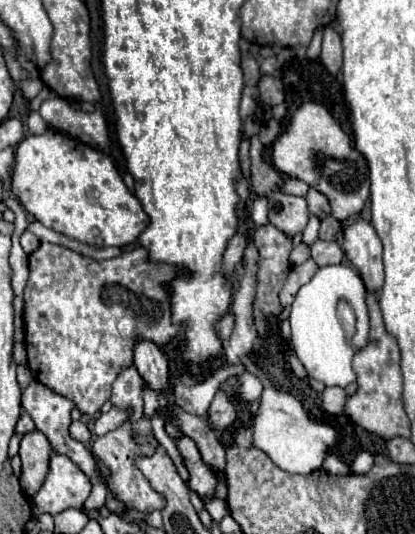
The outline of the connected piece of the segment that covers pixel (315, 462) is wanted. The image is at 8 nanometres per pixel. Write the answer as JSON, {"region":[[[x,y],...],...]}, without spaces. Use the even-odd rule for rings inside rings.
{"region":[[[265,387],[261,395],[261,407],[255,415],[255,435],[253,445],[265,451],[277,467],[289,473],[307,475],[321,469],[325,457],[335,447],[337,435],[335,429],[327,423],[315,421],[307,415],[299,399],[289,393],[277,391],[275,387]]]}

